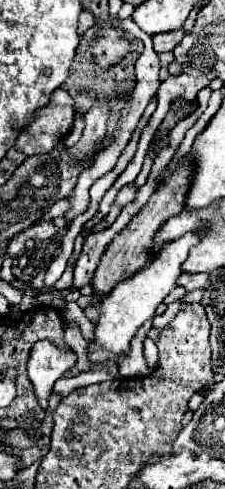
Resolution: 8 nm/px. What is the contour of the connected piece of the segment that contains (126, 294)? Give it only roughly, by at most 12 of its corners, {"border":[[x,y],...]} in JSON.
{"border":[[200,236],[166,244],[100,304],[92,366],[130,350]]}

